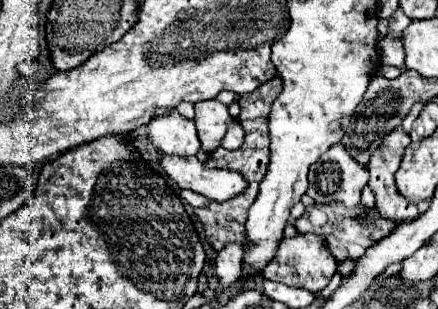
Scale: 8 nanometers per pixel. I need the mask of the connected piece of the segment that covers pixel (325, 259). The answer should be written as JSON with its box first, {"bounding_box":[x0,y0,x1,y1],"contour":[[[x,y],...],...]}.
{"bounding_box":[262,235,336,293],"contour":[[[296,235],[292,239],[282,239],[274,263],[268,263],[262,271],[264,279],[272,279],[292,287],[302,287],[312,293],[320,293],[330,283],[334,273],[336,273],[336,259],[324,249],[324,239],[318,235]]]}

